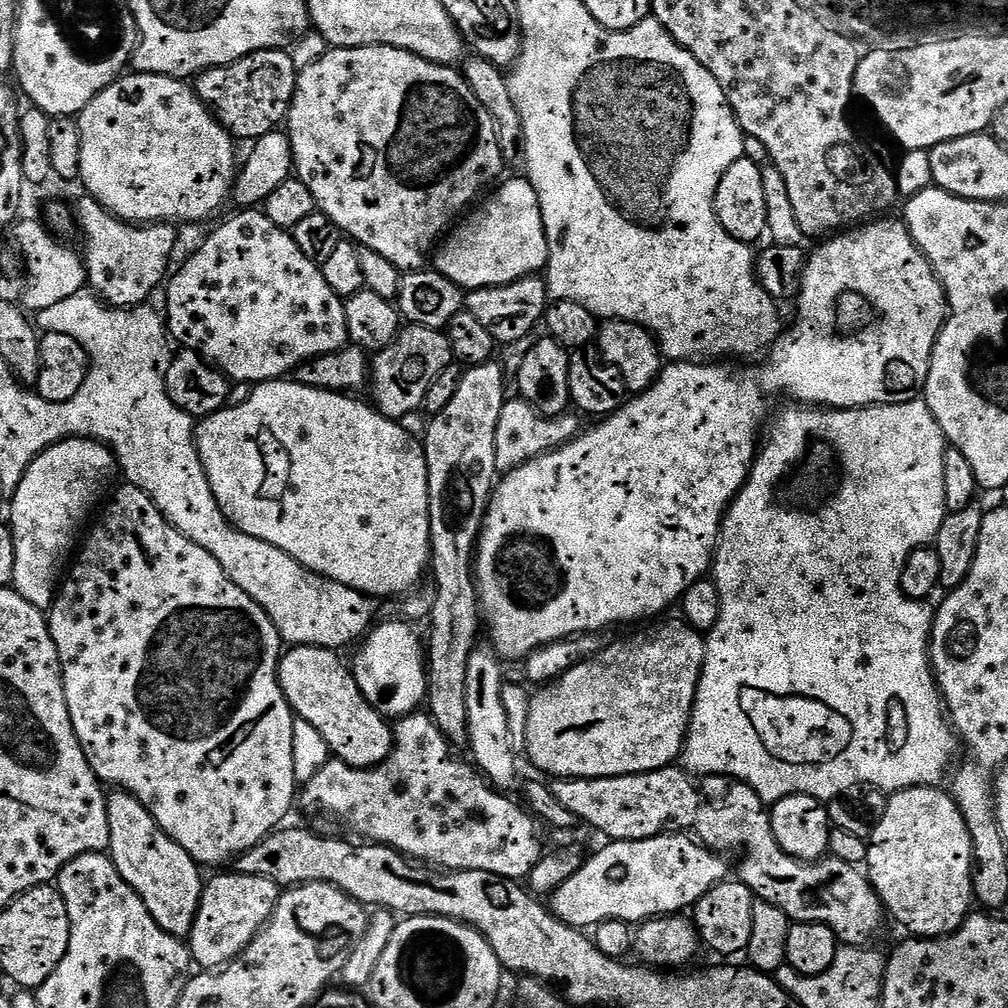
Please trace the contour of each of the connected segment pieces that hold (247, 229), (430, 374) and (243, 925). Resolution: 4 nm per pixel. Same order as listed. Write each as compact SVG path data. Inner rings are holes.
M240 214L244 216L232 216L221 228L216 228L208 236L208 241L181 266L171 273L167 281L168 288L168 312L166 311L166 323L171 339L181 349L197 352L203 360L208 361L213 368L219 368L229 381L241 380L247 386L266 384L269 380L278 380L295 373L299 364L305 364L315 356L325 356L336 352L339 348L349 343L346 330L346 314L344 313L344 300L322 278L321 265L310 262L302 250L292 241L291 231L283 228L273 228L269 225L263 214Z
M408 324L393 344L371 357L370 389L372 388L371 399L376 411L397 422L403 421L403 416L408 416L411 412L419 413L424 407L430 382L434 382L440 371L453 363L453 360L450 342L441 329Z
M228 871L225 876L216 876L205 883L192 933L186 937L193 961L204 970L219 970L244 953L246 946L272 919L280 901L282 889L270 882L270 878Z

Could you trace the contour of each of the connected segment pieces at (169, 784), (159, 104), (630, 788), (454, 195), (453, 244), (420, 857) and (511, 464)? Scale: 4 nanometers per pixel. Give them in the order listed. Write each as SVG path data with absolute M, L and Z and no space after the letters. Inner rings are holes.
M123 486L112 496L112 501L104 508L104 513L100 516L100 521L92 528L92 533L88 536L88 541L79 549L80 557L76 560L76 565L72 568L72 573L66 576L66 579L59 585L58 595L52 601L52 607L47 613L46 619L48 629L54 638L54 646L58 650L58 658L64 669L64 693L66 694L66 706L70 710L70 722L74 726L74 734L78 738L78 742L82 746L82 750L86 754L86 762L90 762L90 766L94 770L94 774L105 785L113 784L113 789L130 792L134 798L138 798L138 802L142 802L142 806L146 806L146 810L154 818L154 822L158 822L158 826L168 835L174 842L178 842L178 846L182 846L182 850L186 850L186 854L190 854L190 858L194 858L196 863L201 866L207 864L228 864L231 865L237 856L240 856L246 850L250 850L254 846L258 846L258 842L262 842L269 834L277 831L285 823L284 820L288 816L288 811L292 808L292 803L297 803L298 800L298 783L294 774L294 726L295 719L292 707L288 704L288 699L284 697L284 691L280 689L280 658L282 655L282 641L280 632L274 626L274 622L262 610L262 606L258 606L258 602L254 602L254 598L250 598L245 594L236 583L231 580L222 570L222 566L218 562L218 558L214 558L214 554L210 554L210 550L202 550L202 546L198 546L198 542L194 542L190 538L186 538L186 534L182 534L173 526L168 519L158 510L158 506L141 488L133 488L131 486Z
M145 72L128 75L121 75L113 84L103 88L78 113L82 142L86 146L79 179L79 183L84 184L83 191L117 220L127 220L137 226L181 226L210 219L224 203L229 203L232 186L236 183L238 156L236 160L237 145L233 137L185 81Z
M669 766L667 768L659 768L653 772L639 772L638 774L630 774L629 776L603 776L602 778L594 778L587 780L586 778L560 778L551 785L554 798L558 798L558 802L562 802L562 806L566 806L566 810L570 810L570 814L574 814L577 821L589 824L592 828L597 828L602 835L608 836L609 841L613 840L645 840L646 838L654 838L665 834L684 833L691 834L705 848L713 849L721 854L729 854L728 852L737 852L740 855L740 873L738 879L741 884L746 885L752 892L753 897L758 900L770 902L770 906L778 906L778 910L782 910L782 914L786 914L788 919L801 924L802 922L814 922L815 924L824 924L830 930L834 930L837 940L844 946L860 946L868 940L880 928L880 919L885 919L886 909L880 903L880 896L872 888L872 881L857 865L847 864L841 860L831 858L821 858L819 860L807 861L794 858L790 854L786 854L782 850L782 846L778 846L778 838L774 838L774 826L772 825L772 815L769 809L758 798L758 794L749 784L741 780L735 780L732 776L701 776L699 779L695 775L689 774L683 767Z
M381 44L361 48L329 47L327 51L325 56L318 57L313 64L308 64L305 68L303 65L299 69L292 105L288 107L286 135L292 147L295 175L310 190L310 194L314 194L317 209L326 213L340 227L341 233L347 239L355 242L360 248L369 248L374 250L374 254L382 254L382 258L386 258L386 262L394 262L394 266L400 269L401 273L421 271L427 265L424 264L427 260L429 263L438 241L445 235L449 225L473 203L471 200L487 184L497 183L496 175L499 174L500 167L505 167L506 161L498 146L496 123L492 121L482 102L474 98L474 90L470 90L463 75L455 67L435 64L423 60L413 52Z
M527 178L508 180L502 184L481 208L473 207L435 249L435 271L450 278L450 282L454 282L462 290L497 288L543 273L547 269L546 230L534 186Z
M417 710L411 716L402 716L395 721L394 739L392 741L392 753L374 768L355 768L345 762L329 758L323 762L321 768L314 778L310 778L307 784L302 788L302 804L308 808L313 808L316 812L329 812L332 816L337 816L344 824L349 824L354 831L360 835L365 841L373 844L389 844L392 848L396 848L405 856L411 856L417 862L427 862L429 865L435 866L440 870L451 870L453 872L465 872L466 870L482 870L490 874L498 874L505 876L508 880L517 882L523 881L534 870L534 866L540 861L542 849L540 849L540 836L536 833L537 821L523 807L519 808L512 800L507 800L507 795L501 794L499 791L493 790L486 783L485 777L471 763L463 764L460 760L455 760L454 749L448 743L446 737L442 734L442 730L438 730L438 726L434 723L431 715L425 714L423 711Z
M505 399L502 414L498 417L498 434L494 434L494 458L497 469L504 474L513 472L515 468L530 462L535 456L545 456L547 452L555 452L564 444L570 443L582 431L581 417L572 415L544 416L525 400Z

